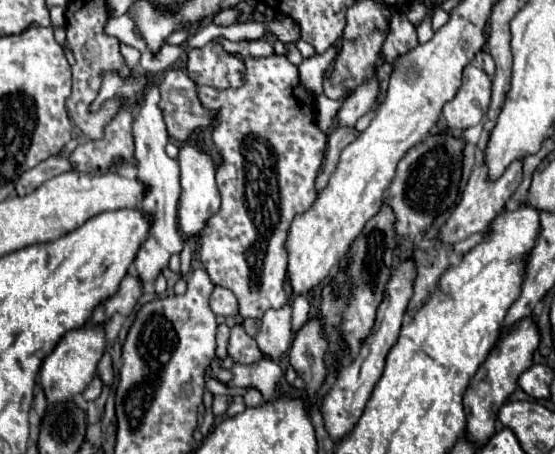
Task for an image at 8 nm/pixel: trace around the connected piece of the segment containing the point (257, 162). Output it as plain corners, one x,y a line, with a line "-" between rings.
273,55
273,57
247,57
243,59
245,65
247,65
247,75
245,75
245,85
239,87
239,89
225,89
225,91
219,91
219,89
213,89
213,87
199,87
199,97
201,97
201,103
207,107
207,109
217,109
217,123
213,127
213,141
215,141
215,147
217,151
221,153
223,157
223,165
219,167
217,171
217,189
221,193
221,209
219,209
219,215
213,215
209,221
207,221
207,227
203,229
203,235
201,235
201,261
203,261
203,267
207,269
209,277
213,279
215,285
221,285
221,287
227,287
231,289
235,295
237,295
237,301
239,301
239,313
247,319
247,317
253,317
253,319
261,319
263,313
267,309
279,309
283,307
283,303
287,303
287,295
283,291
283,279
285,279
285,271
287,271
287,249
285,249
285,241
287,241
287,233
289,233
289,227
291,227
291,221
295,215
299,213
305,213
311,203
315,201
317,197
317,191
315,191
315,177
319,173
319,167
321,167
321,161
325,157
325,147
327,147
327,137
321,133
321,129
317,127
317,115
315,115
315,99
313,95
303,87
301,79
299,79
299,71
295,65
291,65
287,61
287,57
281,57
281,55

